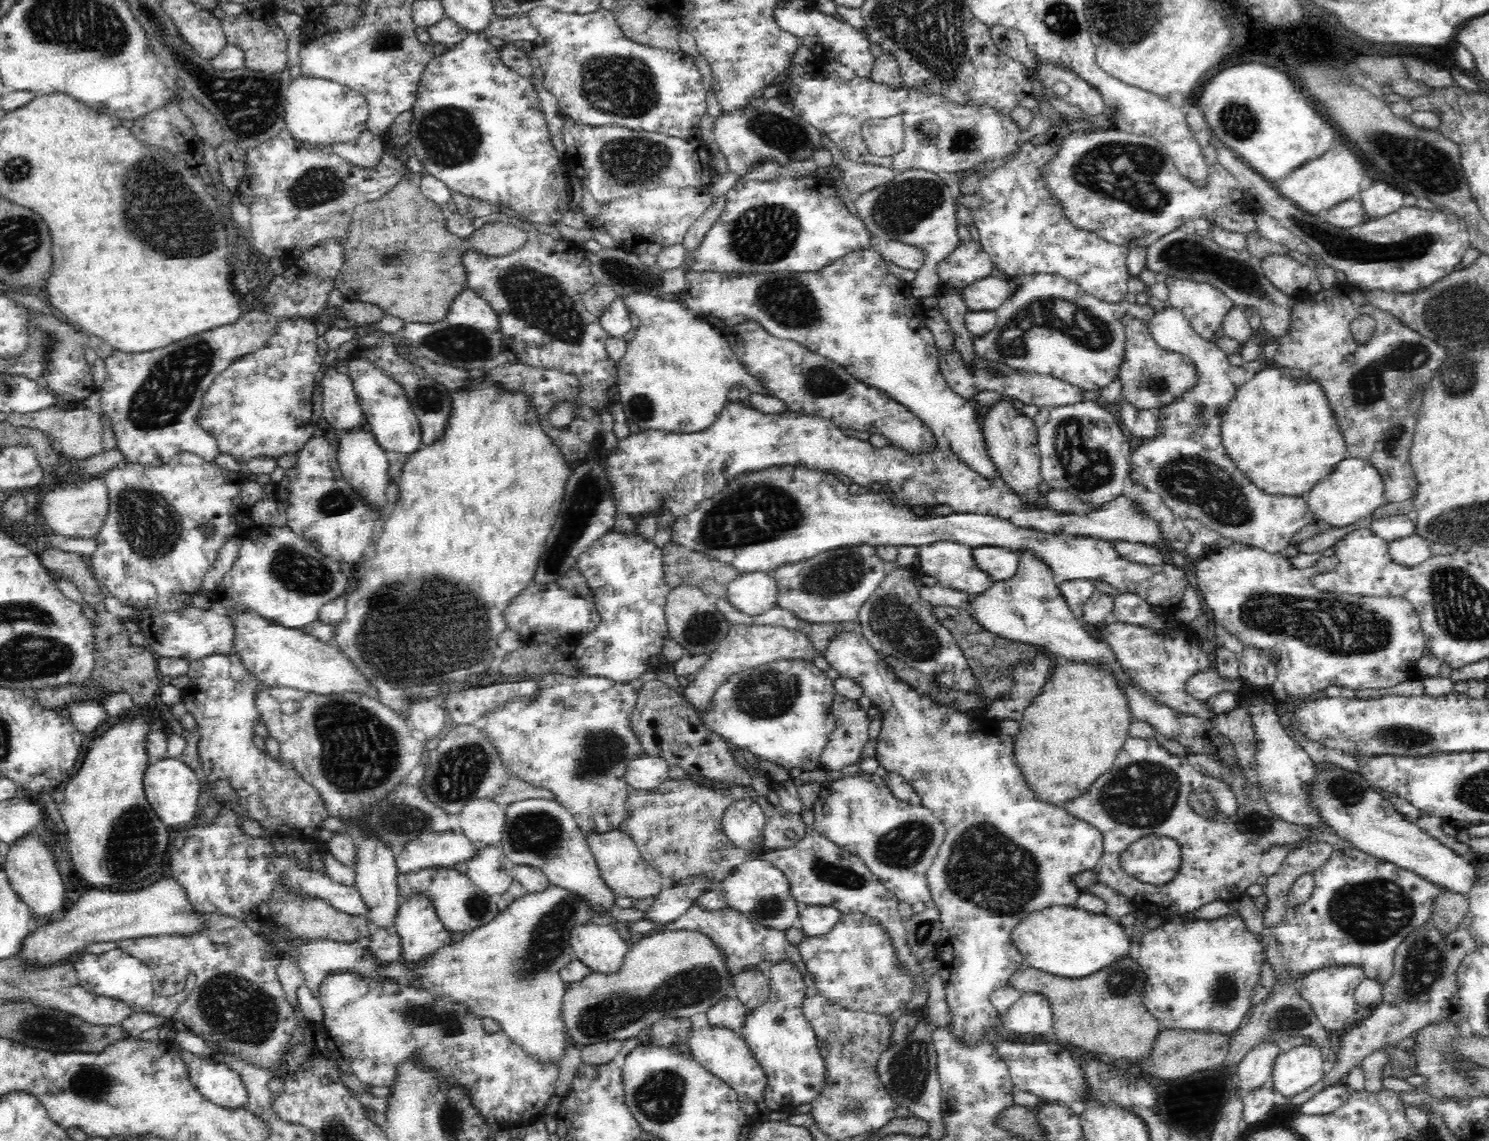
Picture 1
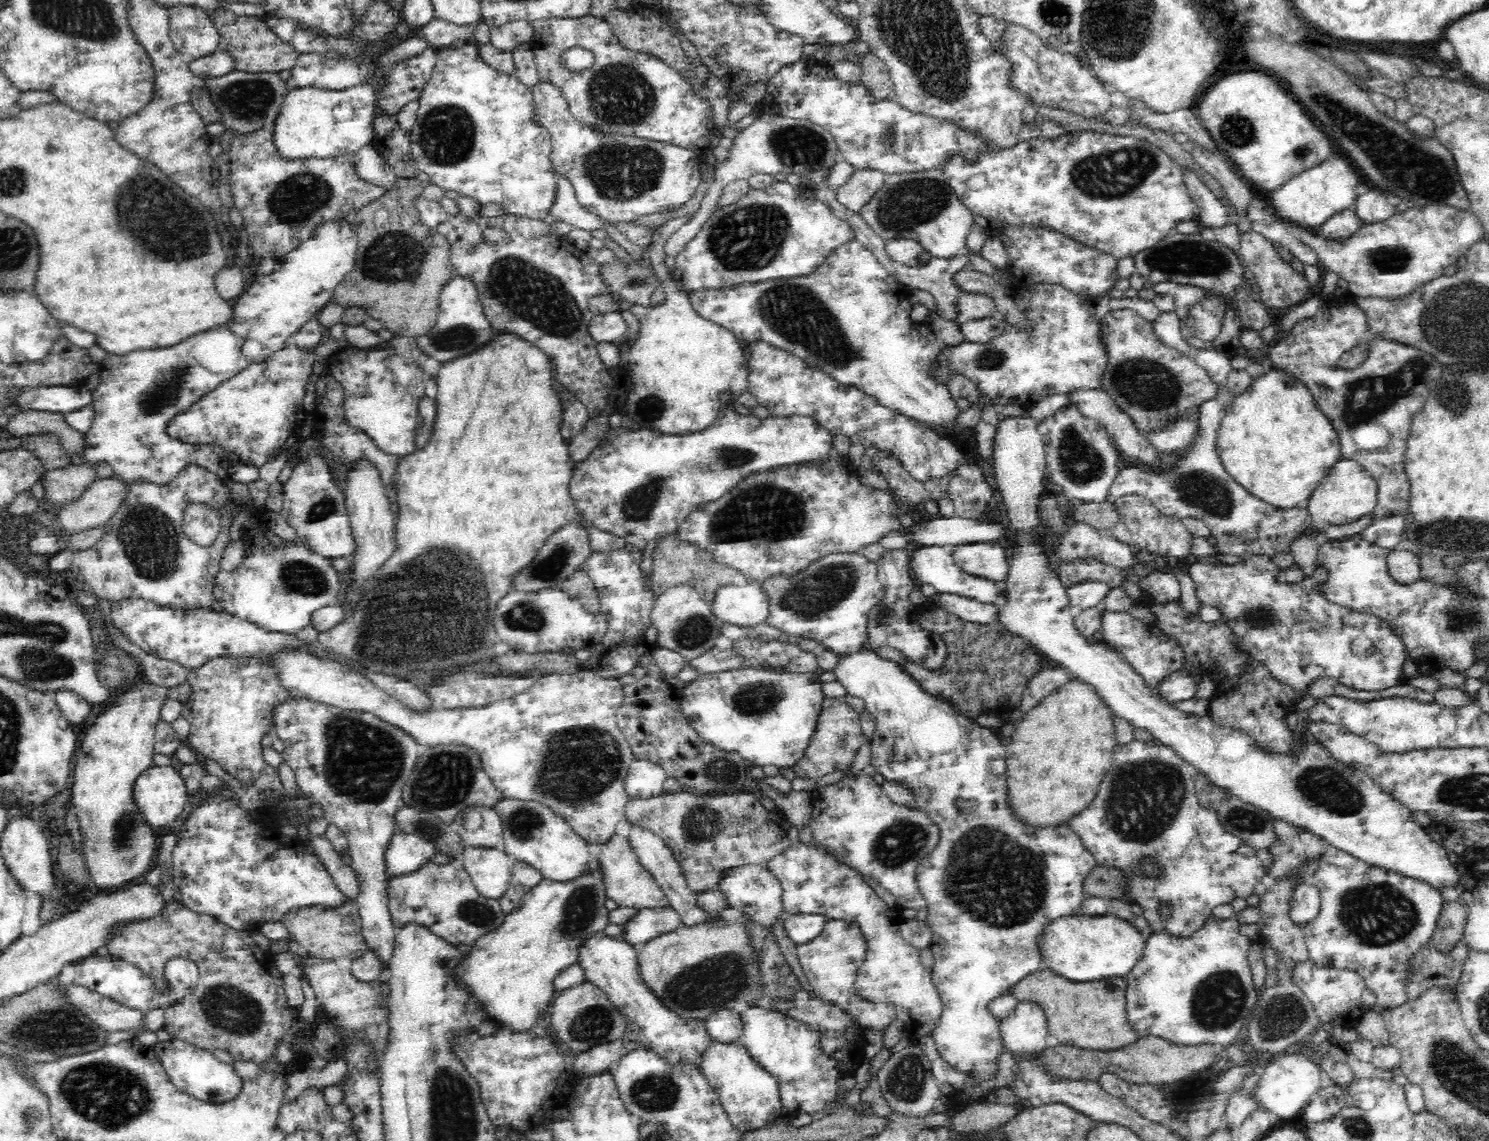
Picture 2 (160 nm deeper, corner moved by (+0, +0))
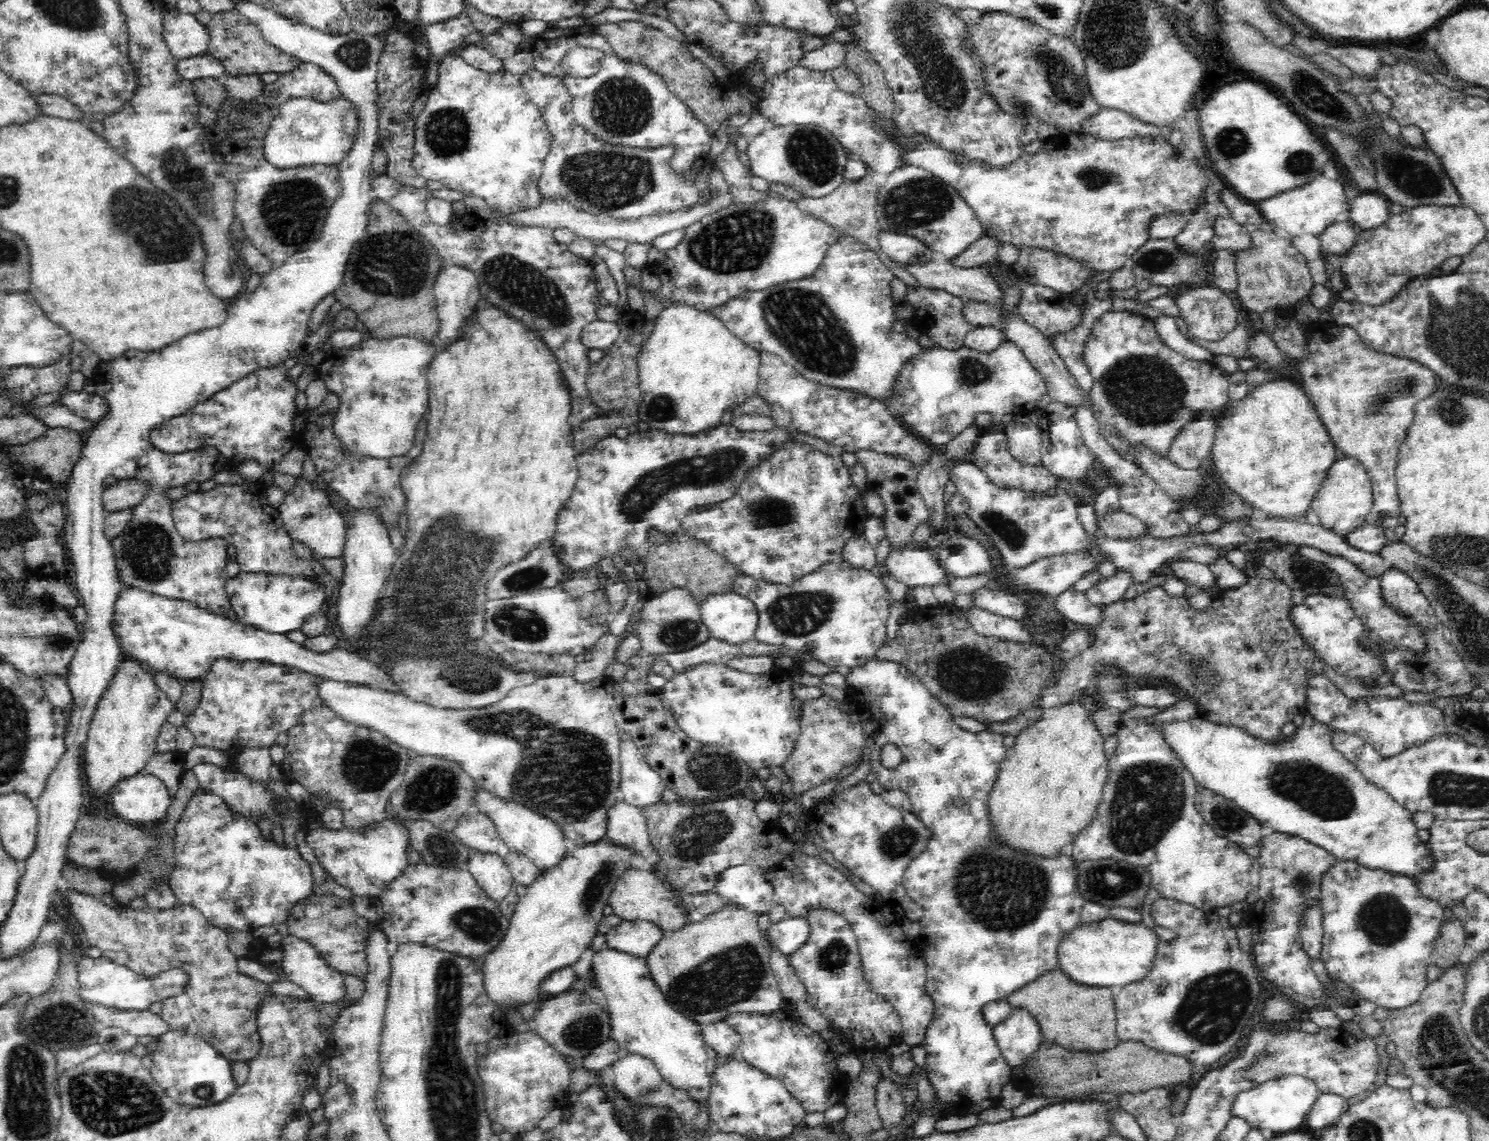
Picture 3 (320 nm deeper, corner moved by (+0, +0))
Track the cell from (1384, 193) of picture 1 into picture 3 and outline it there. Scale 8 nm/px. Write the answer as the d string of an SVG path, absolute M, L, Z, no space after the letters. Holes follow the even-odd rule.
M1360 192L1350 204L1347 219L1360 230L1376 228L1391 216L1392 203L1380 192Z

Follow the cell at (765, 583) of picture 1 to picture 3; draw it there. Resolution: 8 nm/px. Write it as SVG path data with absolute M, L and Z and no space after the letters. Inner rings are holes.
M732 591L708 594L701 602L701 618L712 636L730 643L751 639L760 623L756 603Z

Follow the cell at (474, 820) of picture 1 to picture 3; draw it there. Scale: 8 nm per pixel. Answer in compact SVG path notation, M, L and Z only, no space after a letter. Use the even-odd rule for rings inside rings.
M473 810L460 817L453 832L471 851L497 854L503 859L511 852L506 841L500 838L494 821L480 811Z

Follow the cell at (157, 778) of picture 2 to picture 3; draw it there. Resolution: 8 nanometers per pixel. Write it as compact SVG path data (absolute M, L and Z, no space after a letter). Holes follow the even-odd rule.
M142 769L138 774L120 780L108 803L112 803L119 818L128 822L161 822L174 797L164 779Z

